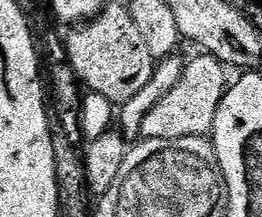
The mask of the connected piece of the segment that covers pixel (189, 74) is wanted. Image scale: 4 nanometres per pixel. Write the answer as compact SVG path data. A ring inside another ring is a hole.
M200 56L194 61L185 61L185 70L179 83L175 83L175 87L171 87L171 91L167 91L167 95L163 95L163 99L159 99L151 111L147 111L139 130L142 138L146 135L163 135L163 141L170 141L173 135L179 139L179 135L205 137L212 134L215 111L227 88L227 71L219 71L221 65L215 65L213 57Z

